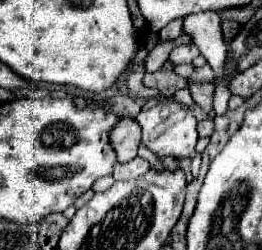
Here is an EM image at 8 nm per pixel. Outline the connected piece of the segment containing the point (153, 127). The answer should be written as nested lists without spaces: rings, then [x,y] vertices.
[[[165,100],[149,110],[141,110],[135,120],[143,128],[143,144],[159,158],[163,158],[163,156],[185,158],[185,156],[193,154],[193,148],[197,144],[197,120],[189,106],[179,104],[175,100]]]

